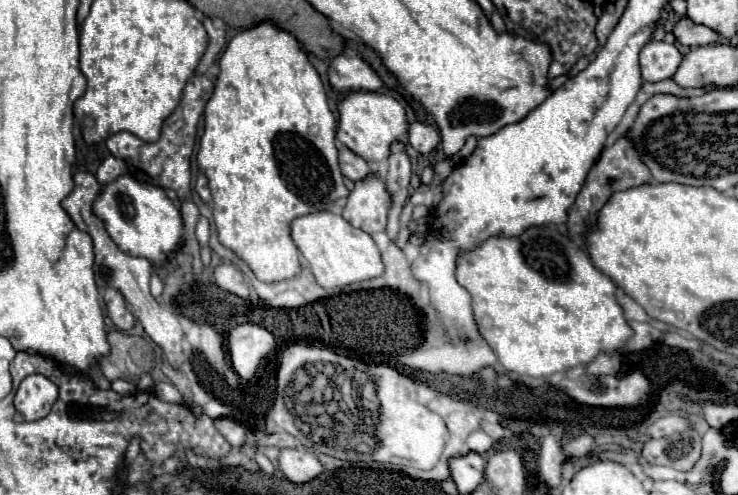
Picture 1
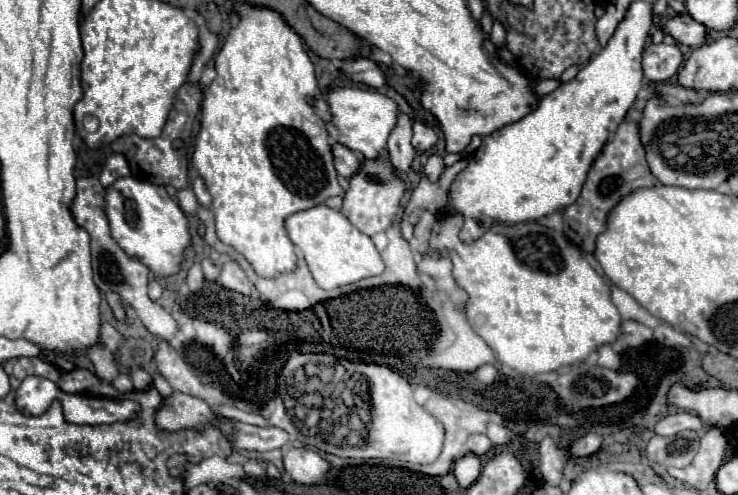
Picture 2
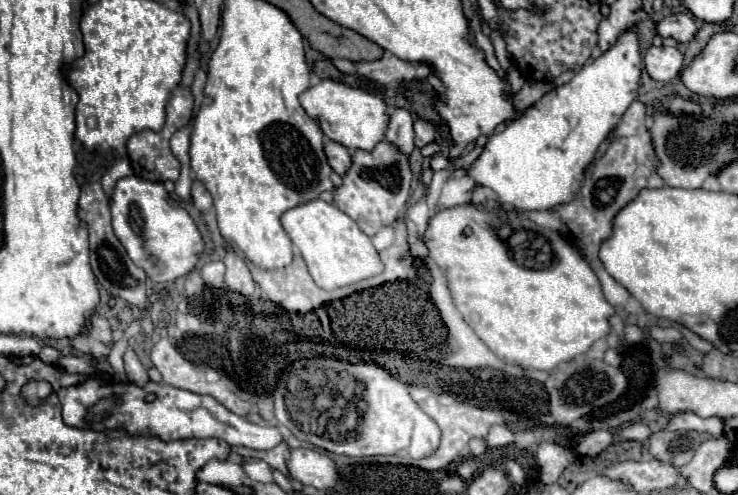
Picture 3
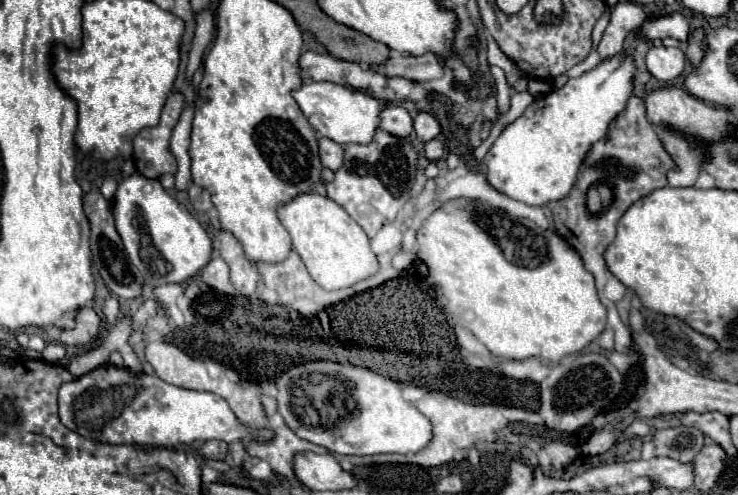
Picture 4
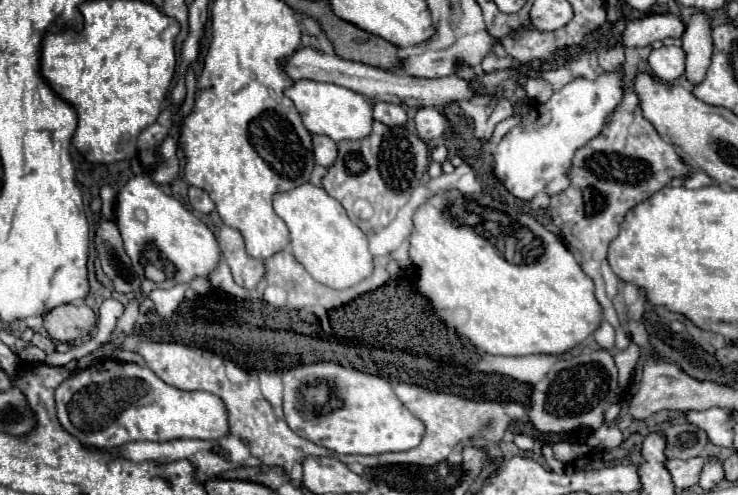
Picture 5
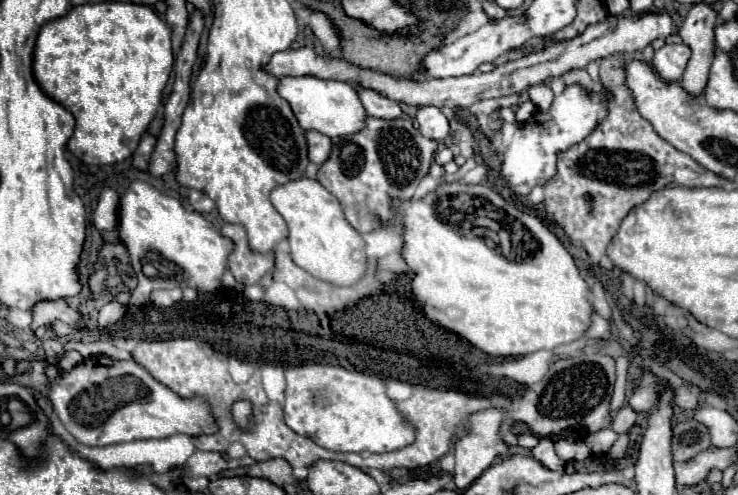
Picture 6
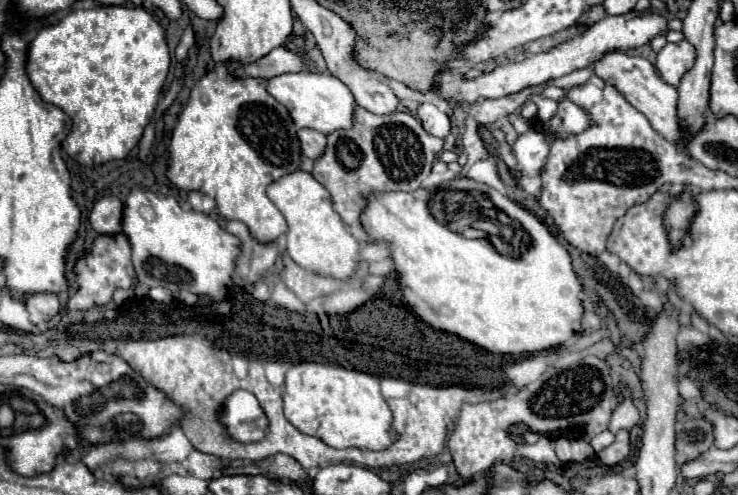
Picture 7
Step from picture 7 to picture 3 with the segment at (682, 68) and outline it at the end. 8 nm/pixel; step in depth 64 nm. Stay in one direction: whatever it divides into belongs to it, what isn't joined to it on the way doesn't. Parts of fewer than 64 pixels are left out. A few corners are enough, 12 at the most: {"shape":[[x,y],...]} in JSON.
{"shape":[[650,46],[644,64],[654,80],[670,82],[684,68],[678,48]]}

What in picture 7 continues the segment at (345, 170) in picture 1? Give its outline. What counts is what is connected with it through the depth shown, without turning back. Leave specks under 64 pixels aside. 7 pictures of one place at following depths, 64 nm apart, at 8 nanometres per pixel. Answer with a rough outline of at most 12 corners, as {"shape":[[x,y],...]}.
{"shape":[[310,128],[298,130],[302,154],[316,160],[326,136]]}

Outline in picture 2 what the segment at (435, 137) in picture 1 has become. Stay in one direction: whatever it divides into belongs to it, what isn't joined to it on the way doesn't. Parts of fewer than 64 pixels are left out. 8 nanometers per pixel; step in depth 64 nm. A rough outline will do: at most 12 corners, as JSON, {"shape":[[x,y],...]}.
{"shape":[[414,122],[412,146],[430,150],[438,136],[422,122]]}

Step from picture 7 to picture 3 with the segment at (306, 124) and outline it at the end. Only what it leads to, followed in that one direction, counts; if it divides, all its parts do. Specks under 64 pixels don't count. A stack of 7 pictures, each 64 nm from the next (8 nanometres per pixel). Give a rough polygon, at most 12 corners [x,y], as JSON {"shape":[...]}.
{"shape":[[320,80],[300,94],[322,132],[350,150],[384,140],[376,94]]}

